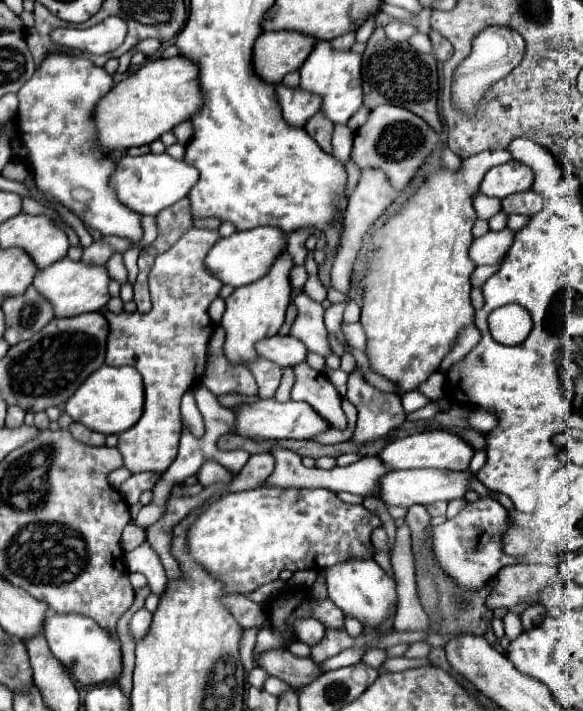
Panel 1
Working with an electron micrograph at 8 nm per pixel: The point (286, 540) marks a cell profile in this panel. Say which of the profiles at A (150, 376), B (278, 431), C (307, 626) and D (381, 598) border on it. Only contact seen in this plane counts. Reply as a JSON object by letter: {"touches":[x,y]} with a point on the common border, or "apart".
{"A":"apart","B":"apart","C":"apart","D":{"touches":[346,560]}}

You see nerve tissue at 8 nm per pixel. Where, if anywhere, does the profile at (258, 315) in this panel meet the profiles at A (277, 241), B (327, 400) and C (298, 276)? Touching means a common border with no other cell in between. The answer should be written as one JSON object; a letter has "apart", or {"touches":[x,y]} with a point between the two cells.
{"A":{"touches":[264,274]},"B":"apart","C":{"touches":[288,277]}}

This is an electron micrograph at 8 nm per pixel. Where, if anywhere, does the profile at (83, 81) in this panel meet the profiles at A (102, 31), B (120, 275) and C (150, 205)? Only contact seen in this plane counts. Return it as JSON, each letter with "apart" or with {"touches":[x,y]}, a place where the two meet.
{"A":{"touches":[65,50]},"B":{"touches":[125,267]},"C":{"touches":[117,193]}}

